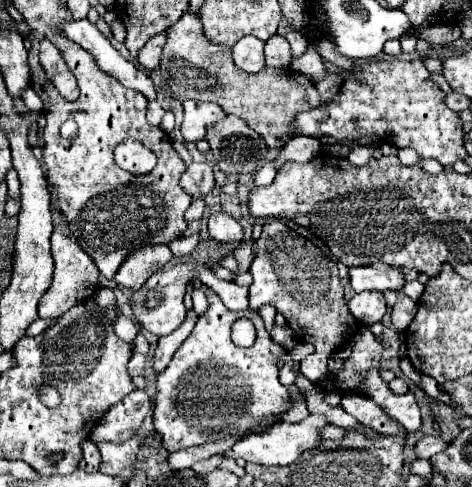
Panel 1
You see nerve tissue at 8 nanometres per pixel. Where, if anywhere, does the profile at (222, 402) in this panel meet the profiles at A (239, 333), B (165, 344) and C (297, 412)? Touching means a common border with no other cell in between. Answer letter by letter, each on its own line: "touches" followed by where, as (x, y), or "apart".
A: touches (239, 346)
B: touches (179, 346)
C: touches (291, 399)

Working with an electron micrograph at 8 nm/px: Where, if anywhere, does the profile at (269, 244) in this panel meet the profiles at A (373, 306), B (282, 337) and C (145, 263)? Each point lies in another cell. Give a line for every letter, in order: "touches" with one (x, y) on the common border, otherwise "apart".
A: touches (351, 314)
B: touches (293, 332)
C: apart

